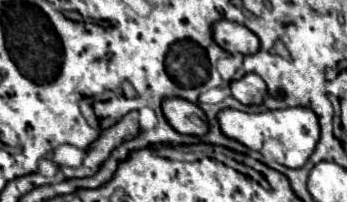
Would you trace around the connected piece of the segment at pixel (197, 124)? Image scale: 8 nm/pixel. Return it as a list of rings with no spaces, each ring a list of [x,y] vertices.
[[[167,98],[163,102],[163,114],[167,122],[181,134],[203,136],[209,130],[205,112],[199,108],[199,104],[193,104],[189,100]]]

